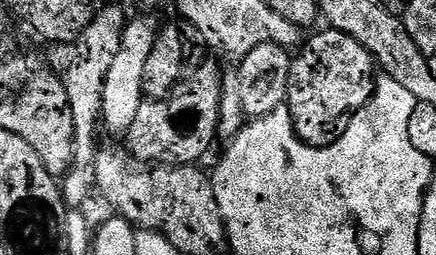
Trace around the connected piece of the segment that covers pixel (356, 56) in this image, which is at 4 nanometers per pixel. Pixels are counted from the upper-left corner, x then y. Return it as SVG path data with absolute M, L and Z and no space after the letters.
M324 27L321 33L314 34L307 41L308 38L299 50L301 53L292 57L286 108L292 116L292 129L297 137L309 147L323 147L334 144L344 134L346 127L350 127L352 116L372 98L372 92L376 89L378 66L372 60L370 51L366 51L358 39L337 29Z

